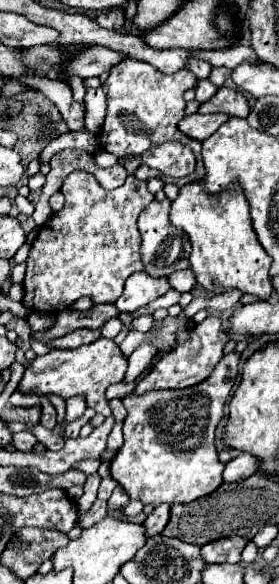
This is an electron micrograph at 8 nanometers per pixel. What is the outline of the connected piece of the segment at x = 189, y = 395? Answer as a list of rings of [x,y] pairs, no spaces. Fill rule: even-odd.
[[[230,352],[204,382],[184,390],[150,390],[140,396],[132,392],[122,398],[128,410],[122,426],[124,446],[110,462],[110,476],[128,492],[130,500],[152,506],[184,504],[222,484],[224,464],[218,460],[214,430],[238,376],[238,360],[240,356]]]

